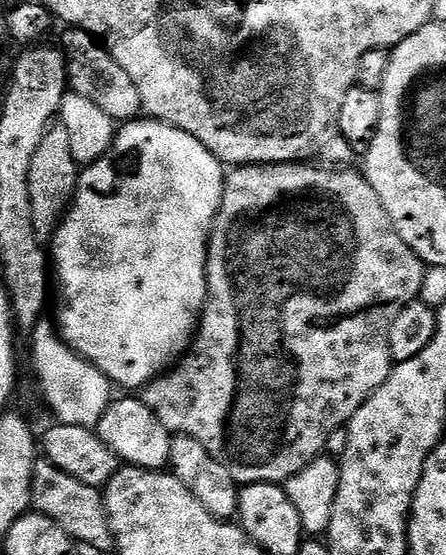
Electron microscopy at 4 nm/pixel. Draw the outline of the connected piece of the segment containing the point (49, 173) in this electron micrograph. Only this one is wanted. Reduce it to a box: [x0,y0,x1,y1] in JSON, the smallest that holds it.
[29,124,81,239]

